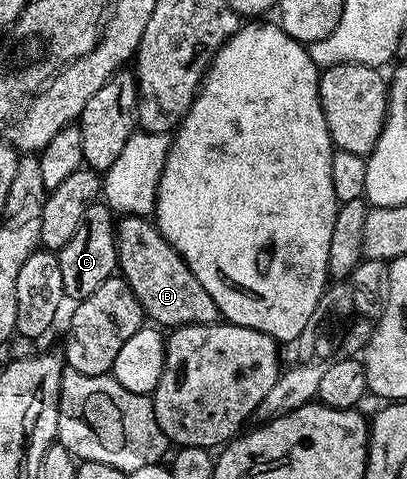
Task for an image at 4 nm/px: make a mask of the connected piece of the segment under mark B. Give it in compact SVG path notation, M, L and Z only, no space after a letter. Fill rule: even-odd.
M123 216L117 222L114 234L118 252L117 272L126 280L128 287L132 287L132 295L136 295L143 314L155 326L171 330L178 329L181 325L212 325L219 320L216 299L212 299L212 295L208 295L208 291L200 287L200 279L192 275L188 263L184 263L181 255L168 243L168 239L164 239L164 235L150 217Z

